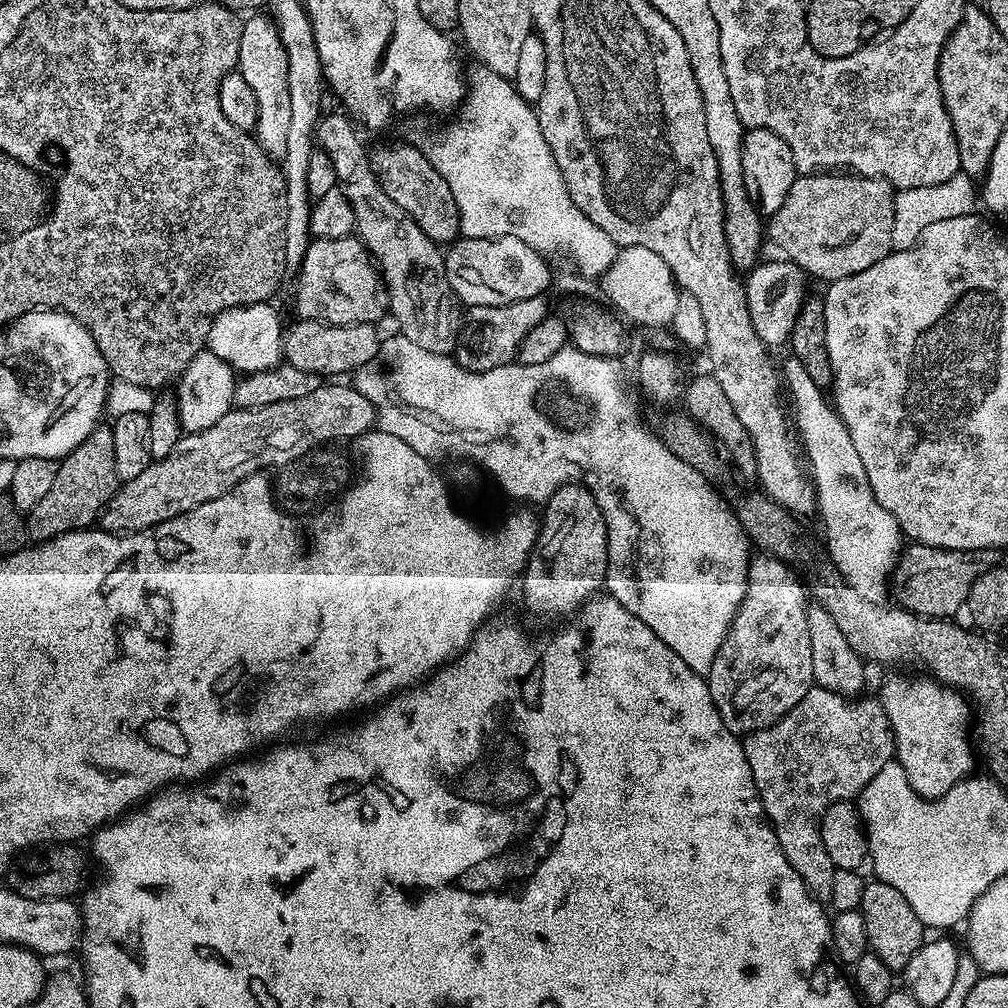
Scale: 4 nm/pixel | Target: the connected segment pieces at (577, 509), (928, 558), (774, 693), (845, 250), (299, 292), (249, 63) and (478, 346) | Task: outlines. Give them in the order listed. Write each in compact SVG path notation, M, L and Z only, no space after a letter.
M580 482L565 483L543 505L542 511L544 511L544 520L542 516L538 524L538 543L534 549L535 554L528 557L522 573L524 604L528 607L530 615L541 616L544 620L556 620L559 616L568 618L579 612L580 607L587 600L597 595L605 587L608 579L610 537L604 521L606 512L601 501L596 500L592 491Z
M915 542L909 543L907 545L906 551L900 557L900 563L896 565L895 572L892 573L890 577L890 592L894 597L896 595L895 603L899 605L901 608L907 608L909 612L915 612L917 616L926 616L929 618L952 618L955 617L955 612L965 607L968 602L968 595L970 594L970 590L974 586L974 582L978 582L978 578L982 574L986 574L989 572L991 568L997 567L1001 563L1000 560L1001 553L994 548L983 548L982 550L978 550L977 552L948 552L944 548L931 548L930 546L926 546L925 544L918 544Z
M760 554L749 563L748 585L740 611L732 619L726 638L716 657L714 666L706 677L708 689L714 698L714 706L722 718L722 722L734 733L747 734L777 724L781 718L806 694L812 687L812 663L810 662L810 630L808 629L809 597L806 588L800 585L793 569L783 560L769 554Z
M817 174L814 176L797 175L786 202L770 217L766 232L781 248L783 255L799 266L809 276L817 276L823 282L850 278L869 266L874 266L893 251L892 231L894 230L894 202L892 185L885 180L875 180L869 176L855 174Z
M349 234L336 239L313 239L308 245L308 250L304 255L304 261L300 263L298 269L300 277L296 280L296 316L302 320L321 320L323 324L371 324L375 325L376 320L380 320L383 316L389 315L388 295L385 292L384 282L381 279L380 269L374 266L374 259L367 246L360 240L356 234Z
M252 14L249 20L243 21L240 29L240 49L238 58L240 63L238 70L242 78L246 78L246 84L254 90L254 98L258 106L254 135L263 146L265 152L273 158L283 158L286 154L286 142L290 138L290 94L288 93L288 56L284 53L284 41L277 25L267 15Z
M543 295L526 298L508 305L472 306L463 313L463 328L454 359L461 368L471 372L485 372L495 368L507 368L517 359L520 344L547 316L550 308Z

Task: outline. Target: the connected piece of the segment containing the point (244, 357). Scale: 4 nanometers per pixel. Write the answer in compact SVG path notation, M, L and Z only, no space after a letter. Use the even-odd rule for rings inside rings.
M265 302L223 308L210 326L207 351L225 360L237 374L269 372L277 367L282 360L282 327L280 328L280 316L272 306Z

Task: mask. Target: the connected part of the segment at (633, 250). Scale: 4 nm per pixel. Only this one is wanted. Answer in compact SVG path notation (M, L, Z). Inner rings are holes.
M646 246L620 248L616 253L616 261L604 271L602 283L609 300L607 303L625 321L633 325L641 324L644 328L671 325L674 310L678 310L678 298L682 295L670 266L666 266L666 262L662 262L654 250L646 250Z

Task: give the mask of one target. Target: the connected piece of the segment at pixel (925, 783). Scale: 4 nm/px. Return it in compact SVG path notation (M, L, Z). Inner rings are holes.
M892 676L881 686L878 699L880 705L886 710L886 718L890 722L894 734L896 743L894 759L900 763L902 770L906 770L906 778L910 782L910 786L914 786L914 790L920 796L935 798L946 794L946 790L953 788L960 780L973 775L975 768L972 767L975 766L976 760L972 757L973 741L972 744L968 741L968 732L970 736L968 719L971 716L973 719L974 712L963 691L950 688L932 678L927 679L911 680L908 676Z

